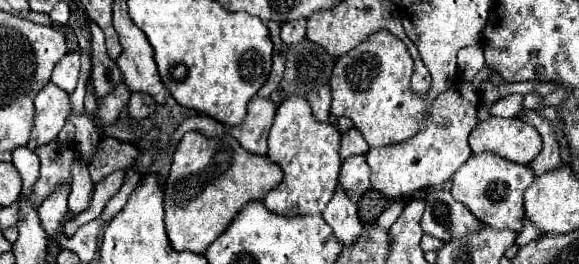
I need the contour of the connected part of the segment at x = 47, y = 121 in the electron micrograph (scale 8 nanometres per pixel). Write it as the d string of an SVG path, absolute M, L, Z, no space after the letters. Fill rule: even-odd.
M47 83L35 99L35 127L27 147L37 149L51 143L63 129L71 111L69 95L53 83Z

